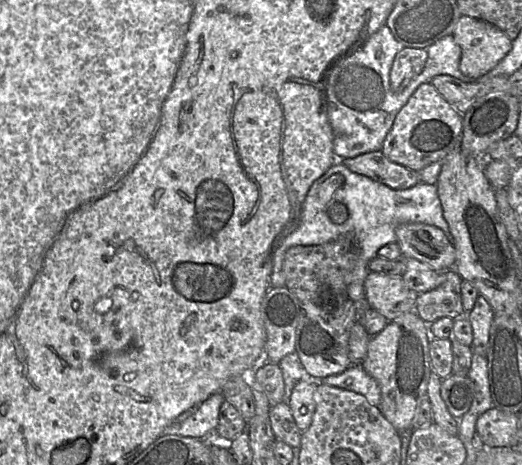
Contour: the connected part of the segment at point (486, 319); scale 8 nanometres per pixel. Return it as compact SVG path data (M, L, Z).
M482 295L478 296L474 308L467 314L467 318L472 326L473 340L470 347L473 353L486 355L495 314Z

